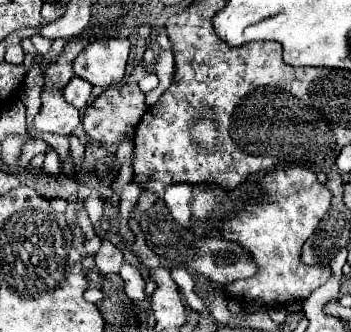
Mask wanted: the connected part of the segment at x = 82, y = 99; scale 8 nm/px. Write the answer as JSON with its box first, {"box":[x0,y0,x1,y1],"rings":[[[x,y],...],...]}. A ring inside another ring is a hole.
{"box":[64,77,92,109],"rings":[[[72,77],[70,83],[64,87],[64,97],[68,103],[72,103],[78,109],[84,109],[92,93],[92,85],[84,81],[82,77]]]}

